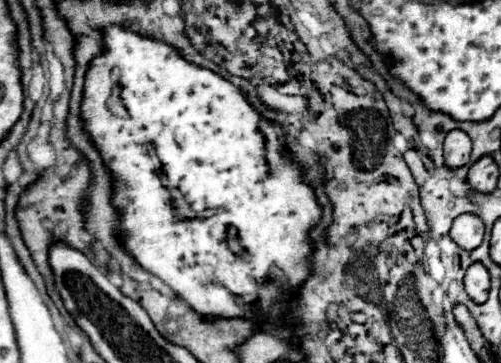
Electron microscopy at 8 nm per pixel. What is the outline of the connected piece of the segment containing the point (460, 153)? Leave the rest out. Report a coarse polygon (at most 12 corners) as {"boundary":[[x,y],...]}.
{"boundary":[[465,131],[445,137],[445,165],[469,163],[471,139]]}

